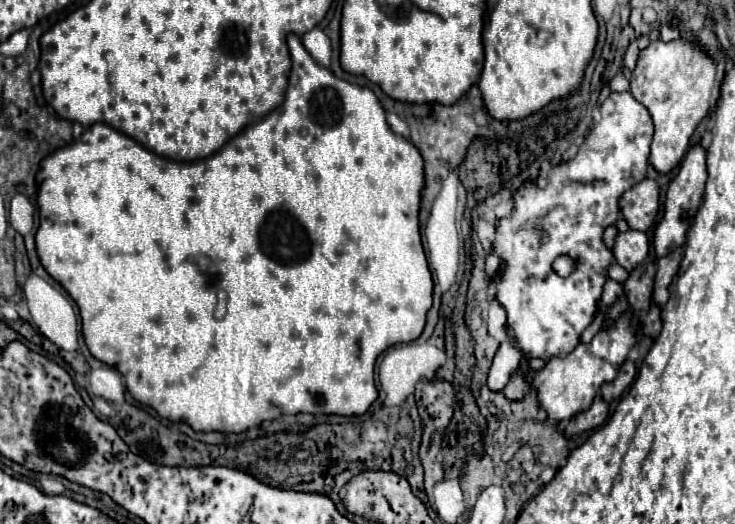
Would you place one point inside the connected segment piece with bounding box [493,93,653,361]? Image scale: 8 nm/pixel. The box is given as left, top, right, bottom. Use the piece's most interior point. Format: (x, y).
(546, 313)

